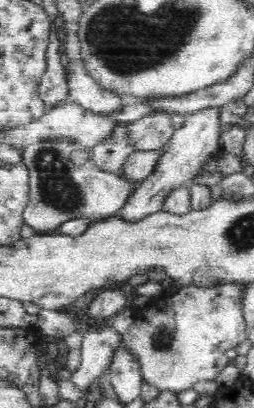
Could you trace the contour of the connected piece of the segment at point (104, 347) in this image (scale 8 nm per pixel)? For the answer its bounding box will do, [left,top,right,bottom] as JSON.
[70,324,122,392]

